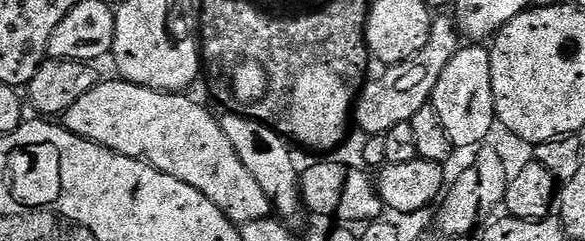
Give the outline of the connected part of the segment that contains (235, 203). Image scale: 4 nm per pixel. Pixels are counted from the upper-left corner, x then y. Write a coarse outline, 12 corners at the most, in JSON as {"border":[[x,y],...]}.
{"border":[[118,77],[69,133],[193,185],[231,223],[272,214],[222,122]]}

